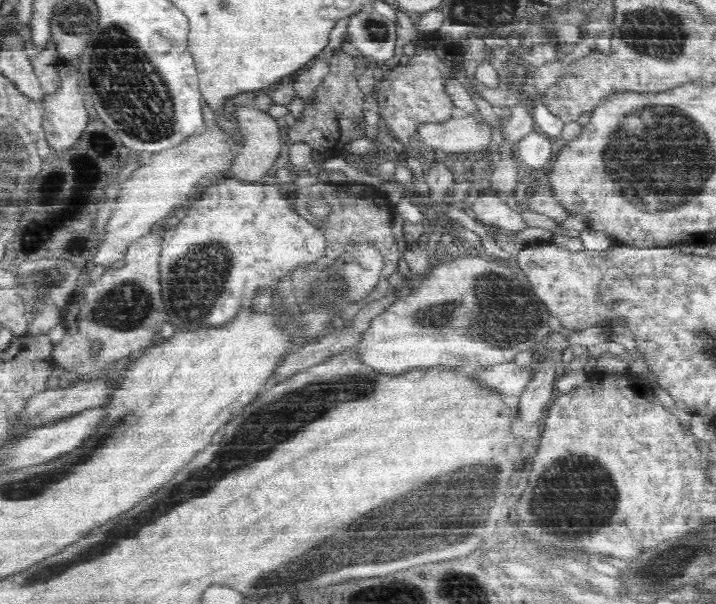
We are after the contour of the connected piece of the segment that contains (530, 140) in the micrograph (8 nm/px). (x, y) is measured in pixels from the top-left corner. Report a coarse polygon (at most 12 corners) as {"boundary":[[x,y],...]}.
{"boundary":[[532,132],[515,146],[524,171],[547,169],[551,142]]}

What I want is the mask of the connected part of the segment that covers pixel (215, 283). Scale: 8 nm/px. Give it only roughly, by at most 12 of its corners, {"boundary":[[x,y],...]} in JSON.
{"boundary":[[209,183],[164,234],[176,330],[217,325],[316,261],[281,185]]}

